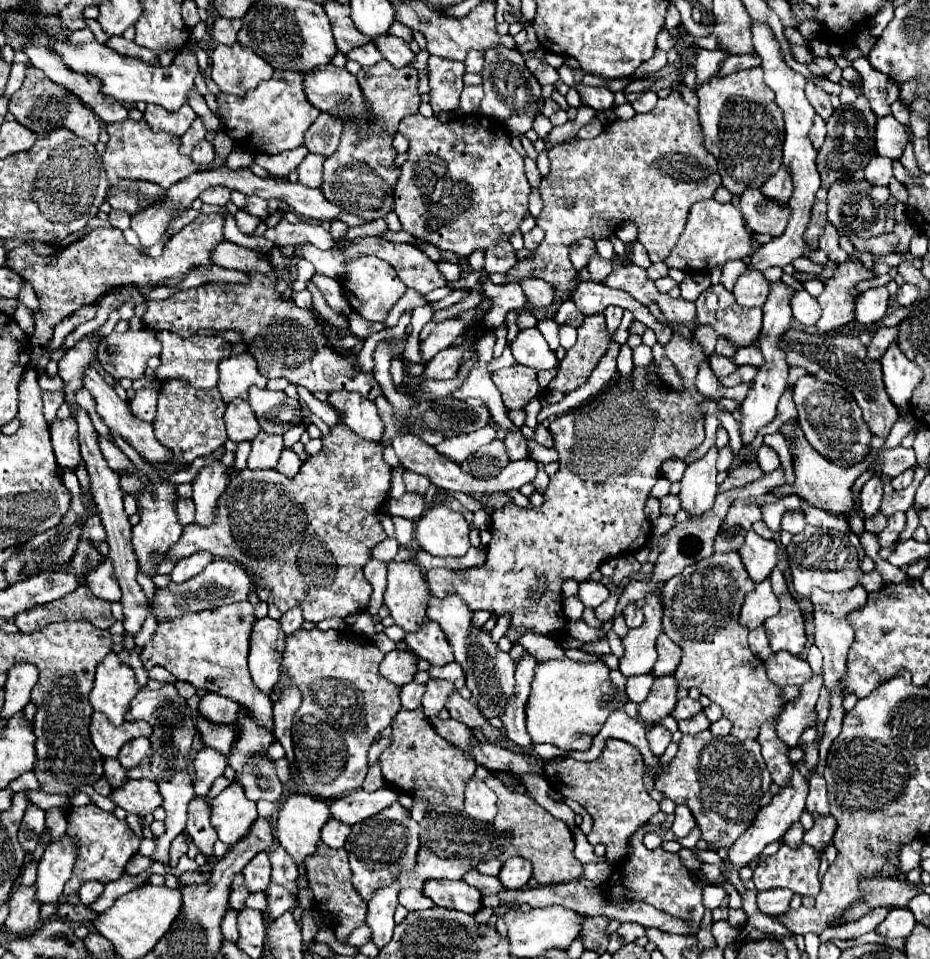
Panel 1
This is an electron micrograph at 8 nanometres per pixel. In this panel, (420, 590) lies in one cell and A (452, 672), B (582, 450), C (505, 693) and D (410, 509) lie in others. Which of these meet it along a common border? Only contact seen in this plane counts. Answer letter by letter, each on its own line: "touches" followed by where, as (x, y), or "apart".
A: apart
B: touches (427, 584)
C: touches (426, 607)
D: apart

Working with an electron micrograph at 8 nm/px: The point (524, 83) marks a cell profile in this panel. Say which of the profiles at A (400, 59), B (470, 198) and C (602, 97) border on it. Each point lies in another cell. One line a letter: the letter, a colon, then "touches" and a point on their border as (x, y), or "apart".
A: apart
B: touches (491, 117)
C: apart

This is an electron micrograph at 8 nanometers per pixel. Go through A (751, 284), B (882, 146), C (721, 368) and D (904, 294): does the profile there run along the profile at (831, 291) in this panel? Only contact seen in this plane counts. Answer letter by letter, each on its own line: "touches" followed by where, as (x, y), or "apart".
A: apart
B: apart
C: apart
D: apart

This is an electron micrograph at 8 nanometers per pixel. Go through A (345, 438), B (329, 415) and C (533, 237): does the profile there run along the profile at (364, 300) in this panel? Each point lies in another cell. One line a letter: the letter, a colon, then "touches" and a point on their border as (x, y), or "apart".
A: apart
B: apart
C: apart

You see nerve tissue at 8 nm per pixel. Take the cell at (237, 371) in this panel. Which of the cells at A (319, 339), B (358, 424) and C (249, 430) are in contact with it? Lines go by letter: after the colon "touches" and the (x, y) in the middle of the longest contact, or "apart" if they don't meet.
A: touches (257, 364)
B: apart
C: touches (238, 397)

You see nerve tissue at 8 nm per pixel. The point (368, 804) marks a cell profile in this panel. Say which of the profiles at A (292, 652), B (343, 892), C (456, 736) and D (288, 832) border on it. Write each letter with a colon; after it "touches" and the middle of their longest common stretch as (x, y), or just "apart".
A: touches (346, 794)
B: apart
C: apart
D: touches (329, 810)

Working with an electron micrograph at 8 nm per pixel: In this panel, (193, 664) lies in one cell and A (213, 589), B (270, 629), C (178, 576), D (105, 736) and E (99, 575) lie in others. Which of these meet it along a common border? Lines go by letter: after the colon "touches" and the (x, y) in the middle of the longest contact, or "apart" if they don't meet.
A: touches (202, 610)
B: touches (248, 664)
C: apart
D: apart
E: apart

